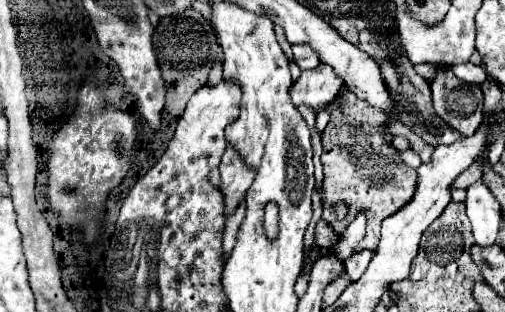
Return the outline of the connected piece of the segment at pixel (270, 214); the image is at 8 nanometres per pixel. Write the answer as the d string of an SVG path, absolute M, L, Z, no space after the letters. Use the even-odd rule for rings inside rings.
M268 204L266 214L264 214L264 226L266 226L266 234L270 238L276 236L276 224L278 224L278 208L274 204Z

